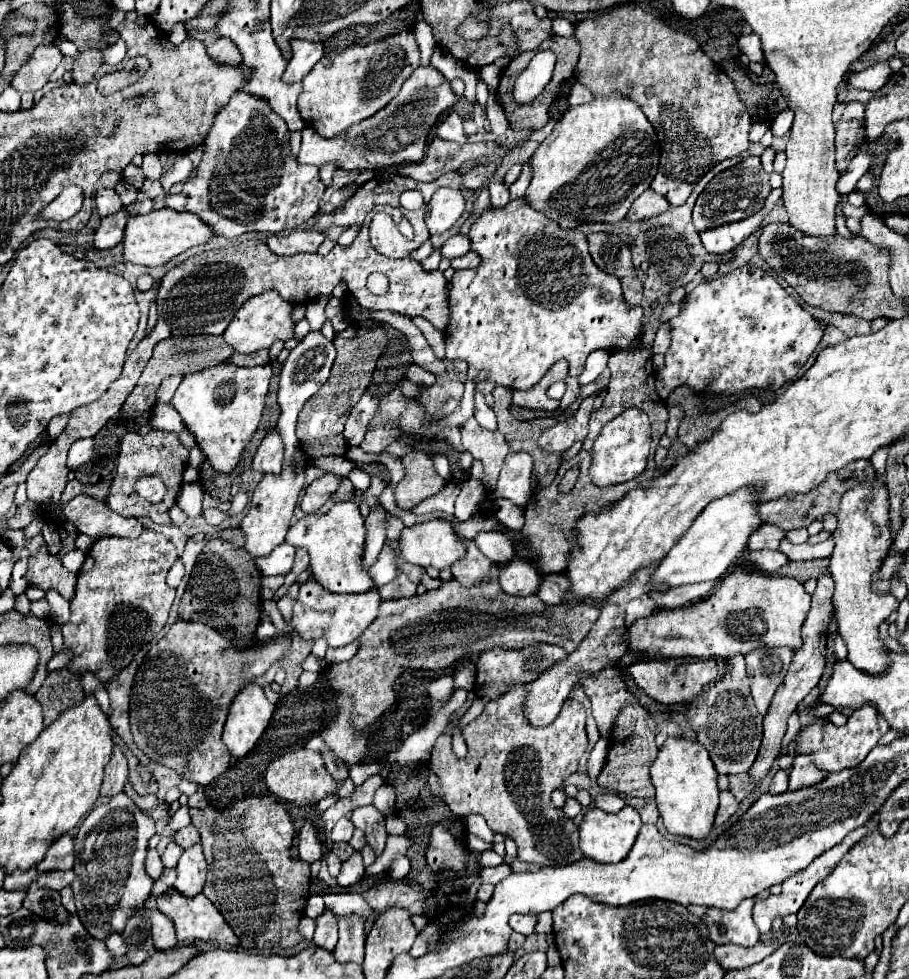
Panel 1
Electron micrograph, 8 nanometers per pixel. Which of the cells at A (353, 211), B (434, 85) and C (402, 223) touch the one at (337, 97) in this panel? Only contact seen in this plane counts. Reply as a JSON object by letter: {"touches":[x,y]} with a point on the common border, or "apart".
{"A":"apart","B":{"touches":[367,117]},"C":"apart"}

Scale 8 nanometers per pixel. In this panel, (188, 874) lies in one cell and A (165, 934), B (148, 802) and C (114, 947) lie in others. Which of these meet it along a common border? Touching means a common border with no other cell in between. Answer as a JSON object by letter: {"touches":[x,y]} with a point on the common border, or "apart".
{"A":"apart","B":"apart","C":"apart"}

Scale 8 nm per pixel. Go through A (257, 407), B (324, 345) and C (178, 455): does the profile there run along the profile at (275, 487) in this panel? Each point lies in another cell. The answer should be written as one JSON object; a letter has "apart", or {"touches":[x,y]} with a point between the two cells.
{"A":"apart","B":{"touches":[291,460]},"C":"apart"}

